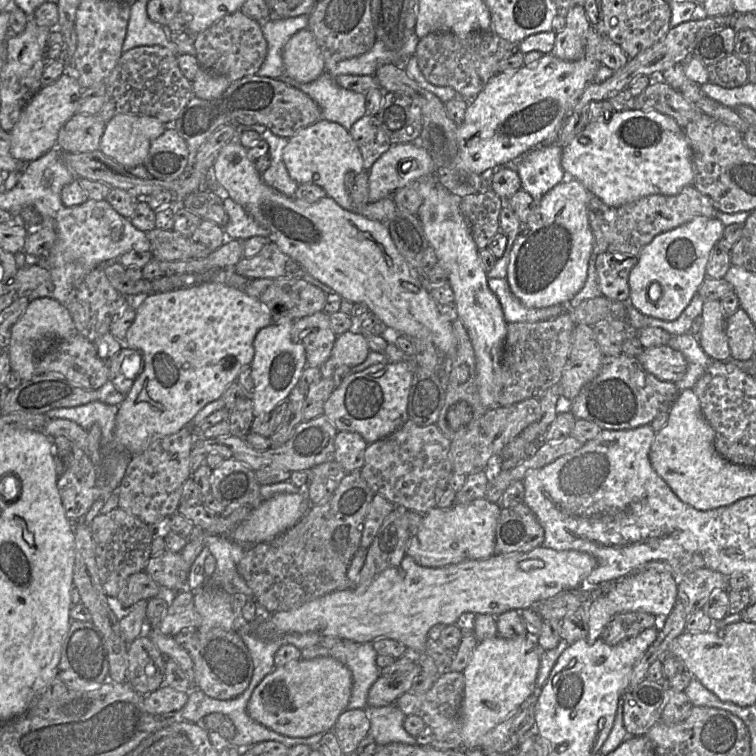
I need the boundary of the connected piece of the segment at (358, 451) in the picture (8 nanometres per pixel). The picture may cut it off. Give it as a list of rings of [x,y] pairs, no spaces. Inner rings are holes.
[[[338,431],[335,437],[335,461],[345,472],[360,470],[365,462],[368,442],[357,432]]]

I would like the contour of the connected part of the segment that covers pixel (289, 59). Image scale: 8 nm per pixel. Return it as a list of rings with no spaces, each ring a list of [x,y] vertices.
[[[309,28],[294,34],[283,48],[285,74],[299,83],[318,79],[326,70],[319,45]]]

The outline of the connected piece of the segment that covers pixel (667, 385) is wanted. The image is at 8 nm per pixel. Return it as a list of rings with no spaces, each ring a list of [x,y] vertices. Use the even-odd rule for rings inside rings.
[[[623,353],[604,356],[600,373],[581,388],[571,401],[570,412],[576,419],[594,422],[602,430],[634,429],[650,424],[659,413],[668,412],[679,393],[675,383],[657,379],[635,357]]]

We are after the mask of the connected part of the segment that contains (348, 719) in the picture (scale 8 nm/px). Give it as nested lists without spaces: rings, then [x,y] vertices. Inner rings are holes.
[[[347,709],[340,714],[333,732],[344,754],[356,751],[359,743],[368,735],[370,721],[364,709]]]

